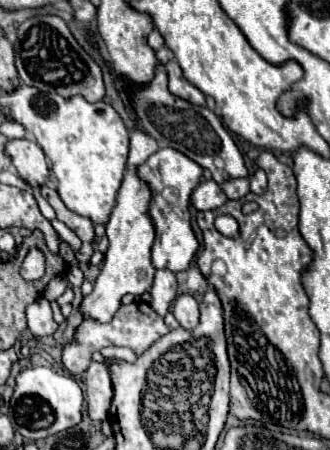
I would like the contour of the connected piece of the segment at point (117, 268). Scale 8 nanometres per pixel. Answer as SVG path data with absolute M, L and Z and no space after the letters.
M135 128L131 132L131 150L129 150L129 170L123 178L123 184L119 188L117 196L117 206L111 212L111 218L107 222L105 234L109 238L109 250L103 258L101 274L97 276L93 284L93 292L83 296L83 302L79 304L79 312L85 318L93 318L95 322L111 322L115 312L121 306L121 298L129 292L147 292L153 286L153 276L155 276L155 266L151 262L151 244L155 240L155 230L151 226L151 220L147 218L147 206L151 200L149 188L137 178L135 166L139 162L145 162L159 144L147 136L141 128Z

